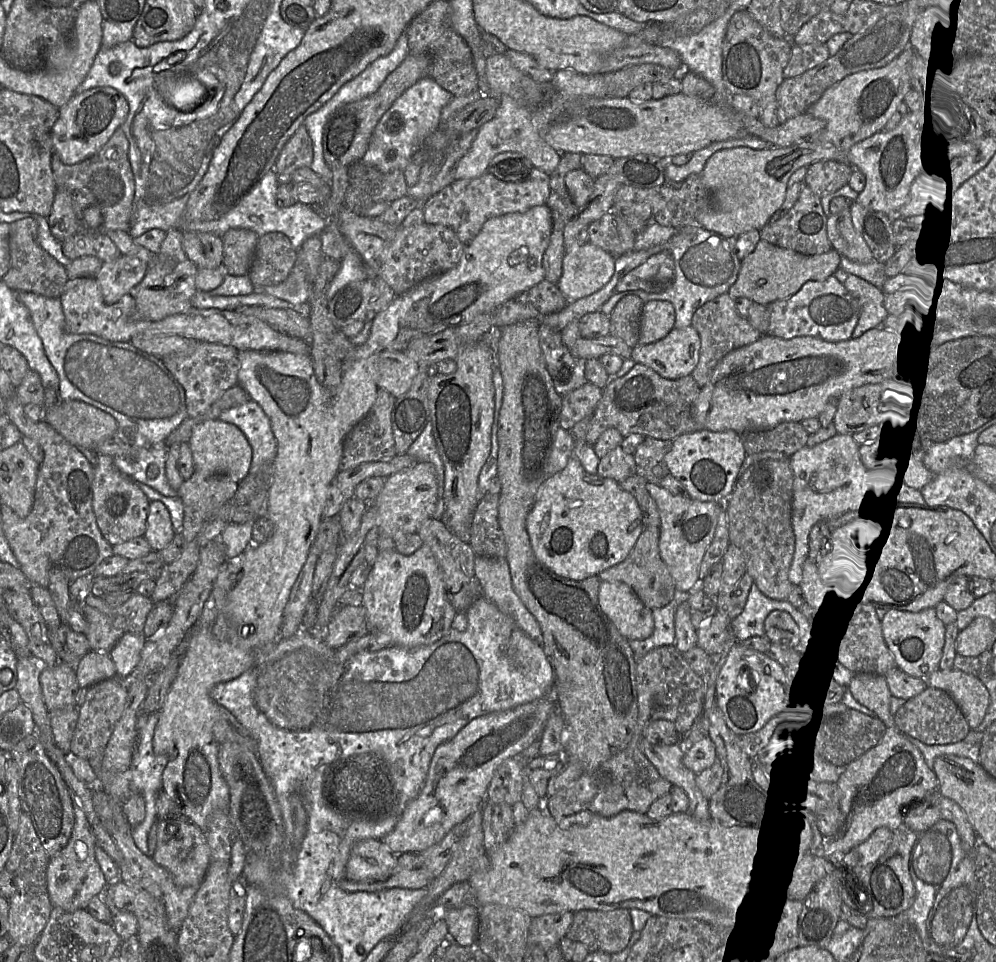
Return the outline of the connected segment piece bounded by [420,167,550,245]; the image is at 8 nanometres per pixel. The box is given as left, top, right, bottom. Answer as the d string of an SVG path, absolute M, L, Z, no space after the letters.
M533 167L527 179L520 182L502 181L490 172L477 178L455 180L420 206L424 211L425 223L451 228L466 245L480 233L489 219L513 212L523 213L532 207L544 205L549 194L550 176Z

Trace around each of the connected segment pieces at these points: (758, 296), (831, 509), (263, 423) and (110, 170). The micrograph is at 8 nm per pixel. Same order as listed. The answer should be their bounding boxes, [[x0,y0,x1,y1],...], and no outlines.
[[728,239,840,305],[788,433,934,585],[218,399,277,474],[51,128,134,234]]

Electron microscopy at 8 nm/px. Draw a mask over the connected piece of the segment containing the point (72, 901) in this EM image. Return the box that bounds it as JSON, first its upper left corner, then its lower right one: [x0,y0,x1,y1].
[46,801,107,912]

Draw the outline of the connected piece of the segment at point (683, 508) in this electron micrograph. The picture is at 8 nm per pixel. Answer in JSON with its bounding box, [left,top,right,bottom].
[646,482,722,591]

